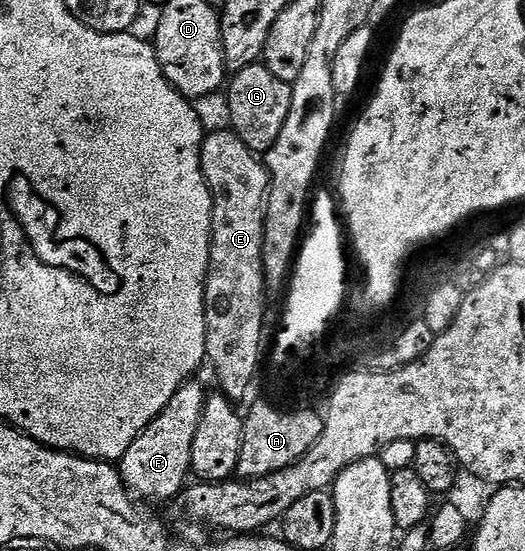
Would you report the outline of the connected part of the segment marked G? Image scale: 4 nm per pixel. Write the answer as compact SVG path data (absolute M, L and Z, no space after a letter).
M254 64L236 71L228 83L228 90L233 133L238 134L243 144L254 152L272 150L275 140L279 140L279 132L283 132L283 124L287 124L287 112L291 112L292 85L279 80L279 76L274 76L263 64Z

